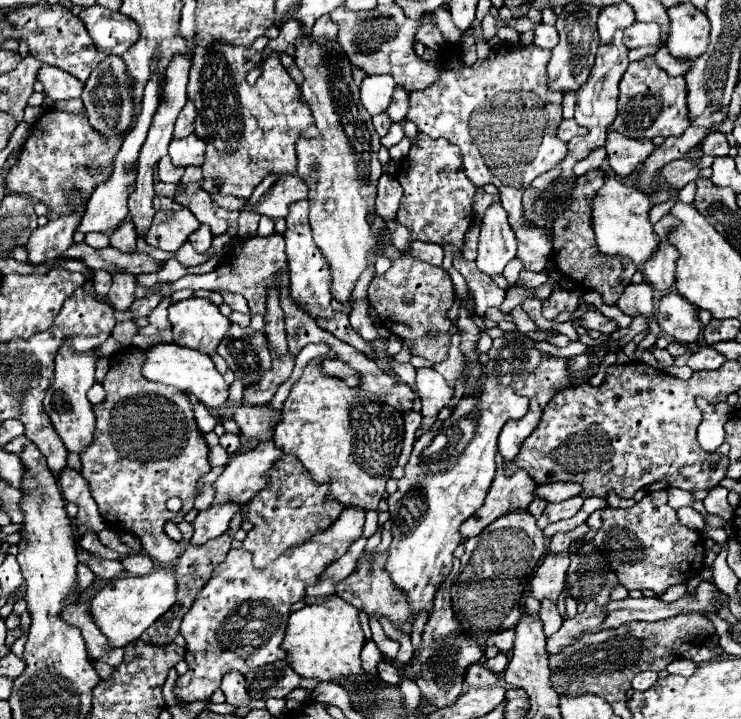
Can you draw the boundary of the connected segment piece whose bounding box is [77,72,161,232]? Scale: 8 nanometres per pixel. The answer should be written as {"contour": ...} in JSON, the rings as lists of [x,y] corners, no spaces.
{"contour":[[[157,72],[151,74],[151,80],[147,82],[145,86],[145,94],[143,94],[143,100],[141,100],[141,114],[137,116],[137,122],[135,126],[125,134],[123,138],[123,144],[121,144],[121,150],[117,152],[115,160],[113,160],[113,172],[109,176],[107,182],[101,182],[91,198],[89,198],[89,204],[87,204],[87,210],[85,210],[85,216],[77,228],[80,232],[105,232],[109,230],[111,226],[117,226],[125,216],[127,216],[127,196],[129,192],[133,192],[133,180],[135,180],[135,170],[133,168],[127,168],[129,164],[135,164],[137,162],[137,156],[139,156],[139,150],[141,150],[141,144],[145,142],[145,136],[151,128],[151,120],[153,120],[153,112],[157,110],[157,104],[159,104],[159,84],[161,84],[161,78]]]}

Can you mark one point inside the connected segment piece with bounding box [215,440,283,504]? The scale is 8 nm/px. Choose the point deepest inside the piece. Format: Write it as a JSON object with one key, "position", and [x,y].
{"position":[246,474]}

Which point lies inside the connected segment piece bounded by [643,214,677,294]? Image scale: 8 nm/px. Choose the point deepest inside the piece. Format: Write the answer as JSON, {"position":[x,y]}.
{"position":[660,272]}

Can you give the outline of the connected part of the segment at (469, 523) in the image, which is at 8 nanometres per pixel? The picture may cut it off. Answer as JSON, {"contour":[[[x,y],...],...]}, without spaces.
{"contour":[[[499,452],[496,456],[497,474],[493,480],[493,486],[485,498],[485,504],[461,524],[461,536],[477,536],[485,526],[489,526],[499,516],[511,512],[511,510],[525,510],[531,500],[535,498],[537,482],[531,478],[531,474],[523,468],[513,472],[511,476],[505,474],[503,458]]]}

